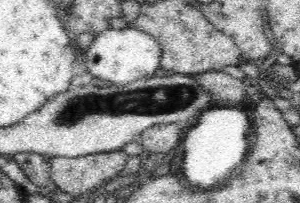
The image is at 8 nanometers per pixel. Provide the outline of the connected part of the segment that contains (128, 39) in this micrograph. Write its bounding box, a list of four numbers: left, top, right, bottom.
[86,26,162,84]

